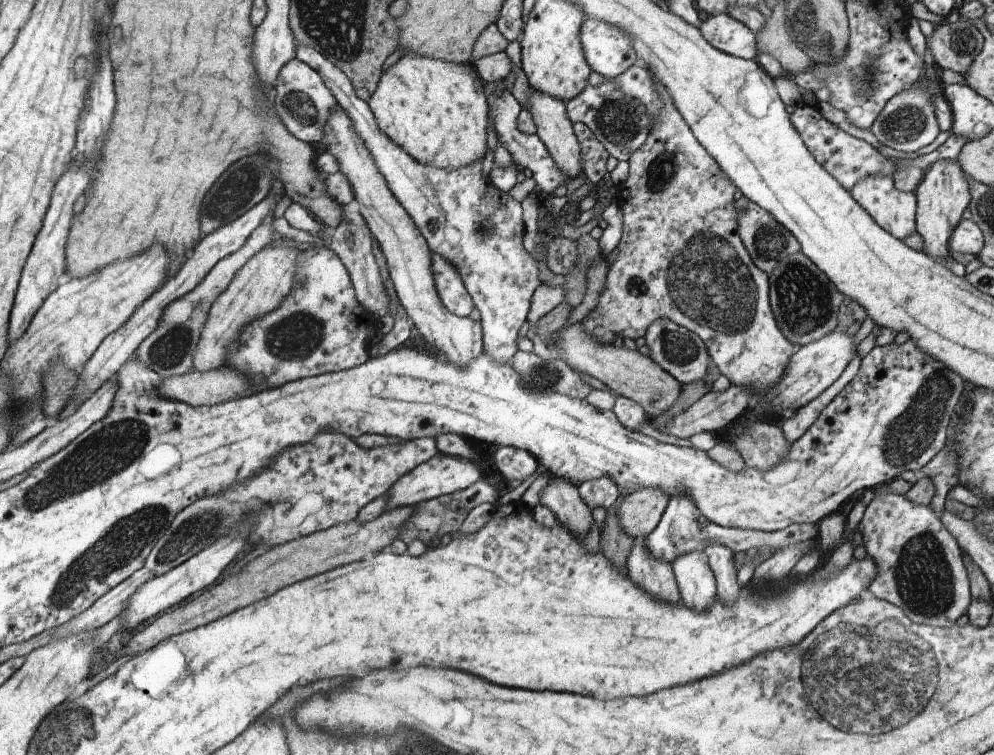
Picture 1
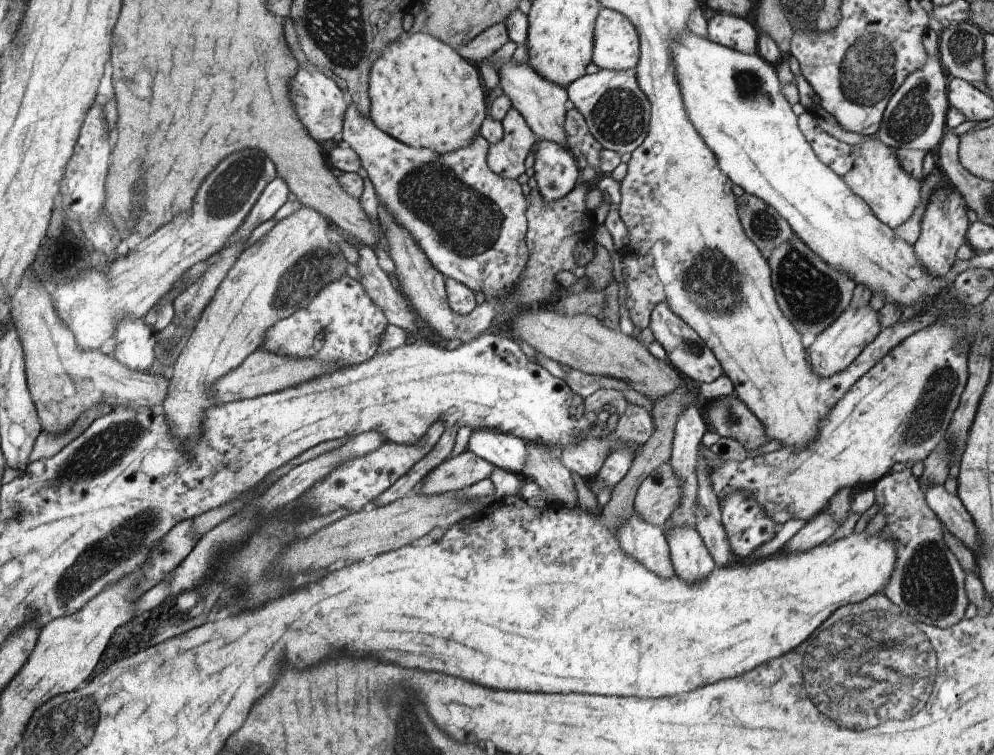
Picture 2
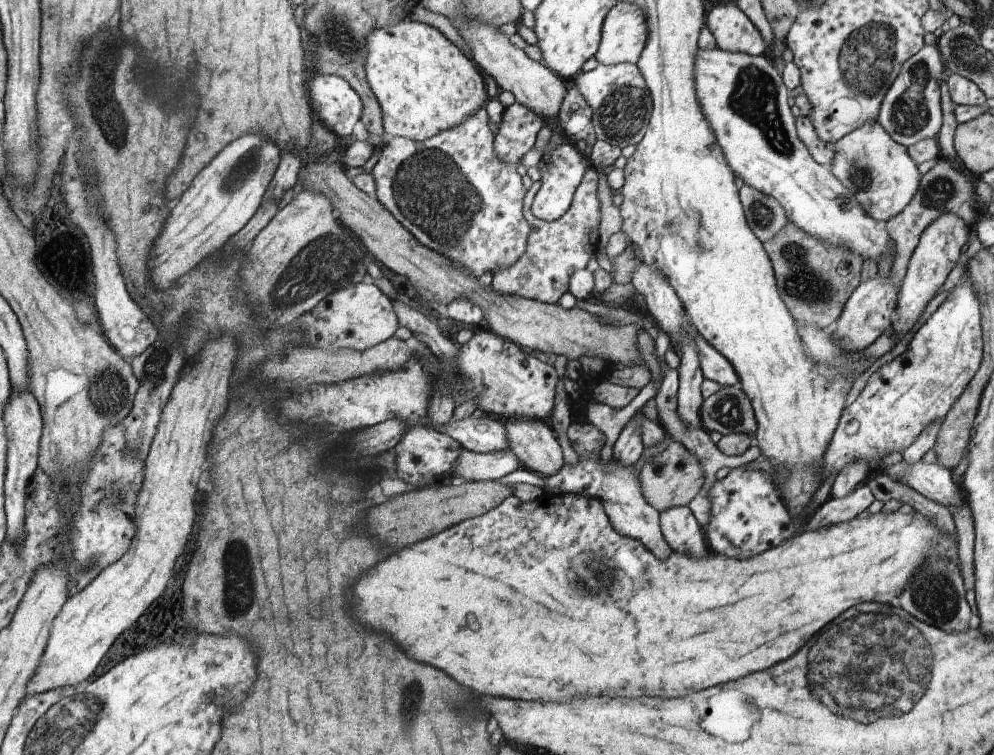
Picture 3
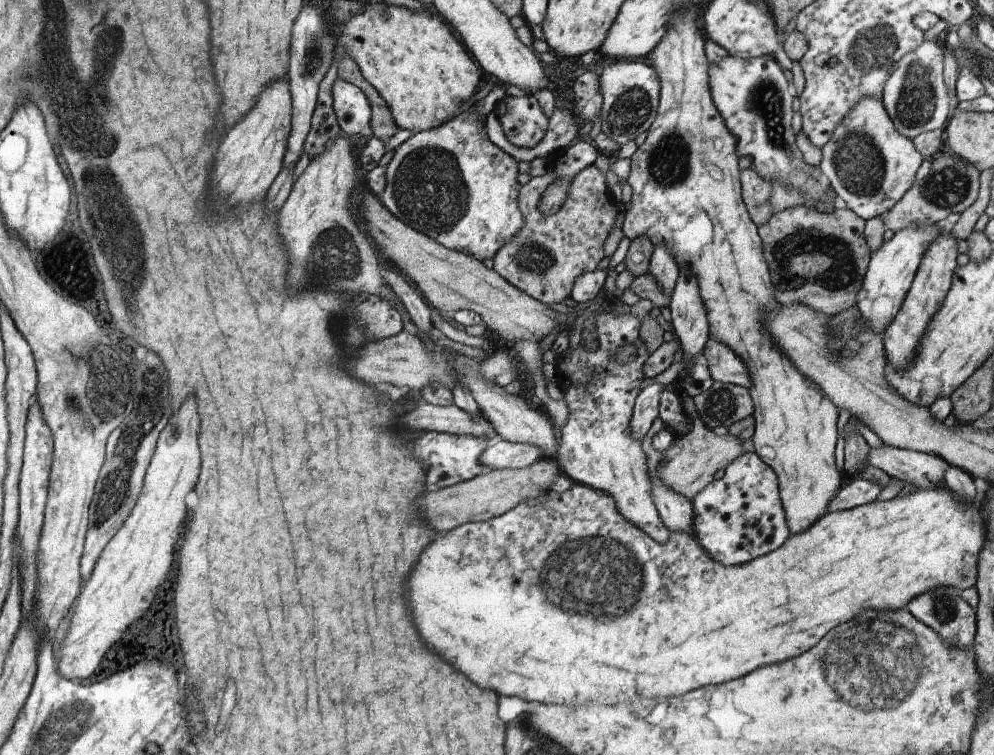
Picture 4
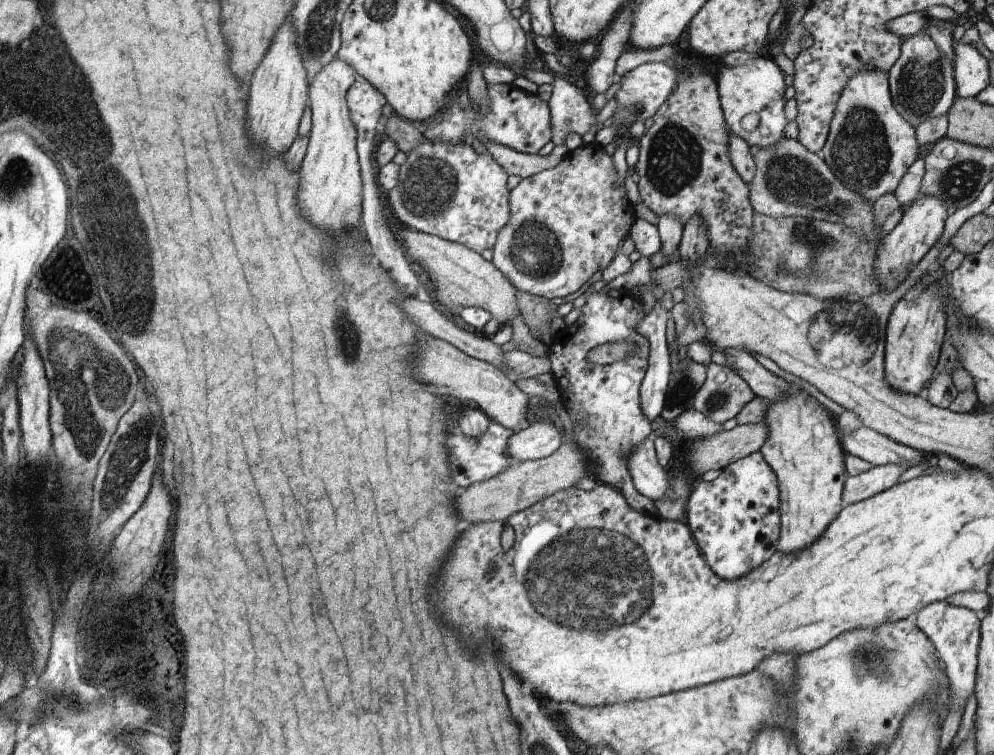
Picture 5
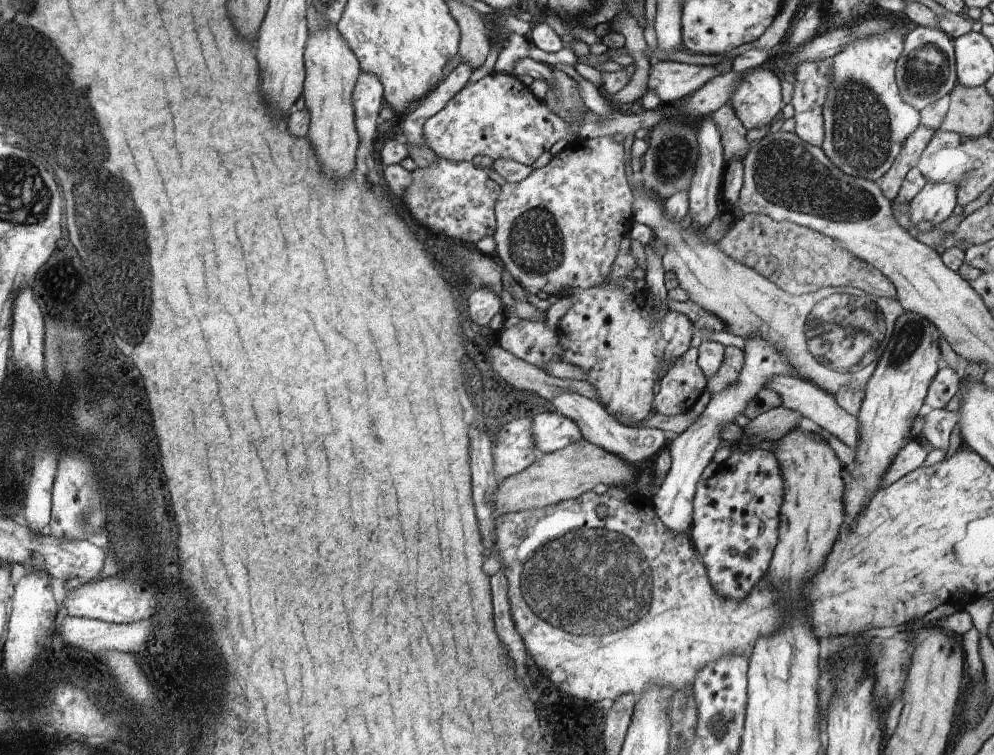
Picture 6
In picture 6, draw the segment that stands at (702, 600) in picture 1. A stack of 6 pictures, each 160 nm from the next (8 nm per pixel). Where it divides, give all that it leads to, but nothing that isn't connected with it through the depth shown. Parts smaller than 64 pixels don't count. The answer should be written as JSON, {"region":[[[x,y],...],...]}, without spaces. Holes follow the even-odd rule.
{"region":[[[566,390],[566,392],[558,394],[556,398],[552,398],[552,404],[566,418],[572,418],[580,426],[582,437],[587,442],[592,442],[592,444],[596,444],[596,446],[600,446],[608,452],[614,452],[626,463],[641,469],[641,472],[637,474],[636,489],[637,493],[643,495],[648,503],[653,459],[668,445],[668,437],[672,440],[676,434],[653,427],[624,426],[620,420],[615,420],[614,416],[608,414],[606,408],[599,405],[599,402],[590,400],[590,398],[584,397],[575,391]]]}

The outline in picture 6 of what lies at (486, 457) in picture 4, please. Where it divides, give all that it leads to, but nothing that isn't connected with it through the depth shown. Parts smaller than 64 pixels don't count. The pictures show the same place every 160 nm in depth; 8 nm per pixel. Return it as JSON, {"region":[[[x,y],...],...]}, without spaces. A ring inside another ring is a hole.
{"region":[[[560,410],[544,412],[533,420],[534,442],[536,442],[536,448],[540,448],[542,453],[562,450],[583,439],[580,426],[572,418],[566,418]]]}

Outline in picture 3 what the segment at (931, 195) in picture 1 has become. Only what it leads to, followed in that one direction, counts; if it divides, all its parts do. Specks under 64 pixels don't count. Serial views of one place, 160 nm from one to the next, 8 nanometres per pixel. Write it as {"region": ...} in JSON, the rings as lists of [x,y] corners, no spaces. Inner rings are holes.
{"region":[[[956,211],[941,214],[924,229],[918,246],[909,258],[907,273],[903,278],[897,298],[898,320],[892,324],[892,328],[895,330],[894,338],[897,342],[900,342],[907,333],[912,331],[932,297],[938,294],[937,292],[948,278],[948,274],[958,264],[958,258],[963,254],[962,246],[967,242],[969,229],[970,227],[966,226],[964,220],[956,215]]]}

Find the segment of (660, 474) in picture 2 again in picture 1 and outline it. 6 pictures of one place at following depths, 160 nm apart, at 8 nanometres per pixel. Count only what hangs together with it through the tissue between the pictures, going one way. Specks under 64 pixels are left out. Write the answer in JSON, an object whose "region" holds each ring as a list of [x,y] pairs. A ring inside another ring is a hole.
{"region":[[[659,488],[626,495],[618,510],[621,529],[634,540],[647,537],[659,525],[669,496]]]}

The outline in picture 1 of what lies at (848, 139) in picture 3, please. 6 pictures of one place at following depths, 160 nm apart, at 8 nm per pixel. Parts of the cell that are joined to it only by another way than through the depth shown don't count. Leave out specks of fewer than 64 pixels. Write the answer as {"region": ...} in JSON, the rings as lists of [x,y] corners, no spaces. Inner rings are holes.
{"region":[[[890,175],[869,176],[857,182],[851,190],[852,198],[868,211],[868,214],[892,236],[903,241],[908,235],[917,232],[916,211],[917,198],[915,193],[899,191]]]}

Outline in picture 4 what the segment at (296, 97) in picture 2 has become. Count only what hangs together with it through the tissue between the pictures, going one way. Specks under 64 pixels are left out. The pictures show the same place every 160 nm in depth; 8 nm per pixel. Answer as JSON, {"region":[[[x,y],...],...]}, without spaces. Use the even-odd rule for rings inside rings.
{"region":[[[337,77],[333,82],[332,101],[339,127],[345,136],[358,134],[371,122],[371,103],[360,87]]]}

